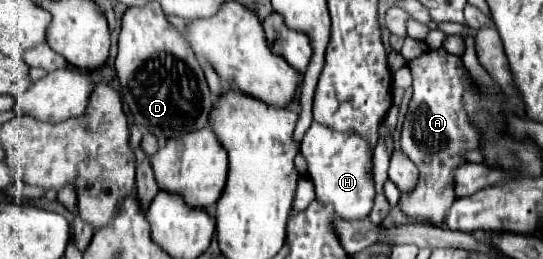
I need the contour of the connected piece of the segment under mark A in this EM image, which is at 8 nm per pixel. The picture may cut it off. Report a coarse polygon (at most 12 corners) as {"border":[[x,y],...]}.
{"border":[[433,49],[409,63],[401,149],[421,183],[405,215],[441,225],[453,171],[479,133],[463,107],[463,61]]}

